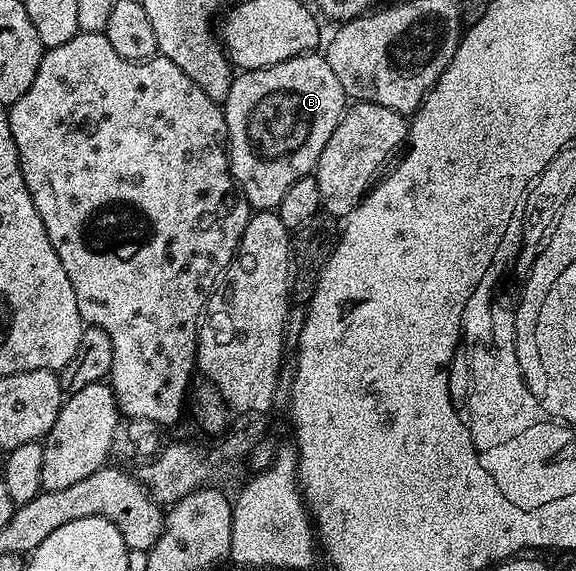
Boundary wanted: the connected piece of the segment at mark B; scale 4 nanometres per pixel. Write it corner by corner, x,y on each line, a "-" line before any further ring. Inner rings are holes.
320,52
299,54
282,64
237,73
222,103
228,129
228,167
253,211
279,207
294,180
312,174
346,109
338,76

